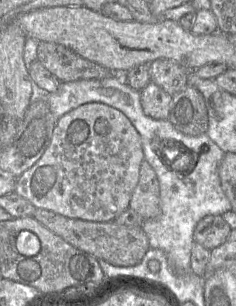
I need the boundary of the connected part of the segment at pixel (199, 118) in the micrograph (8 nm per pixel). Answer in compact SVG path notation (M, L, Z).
M192 86L172 95L167 120L188 136L199 136L208 130L208 113L203 95Z

